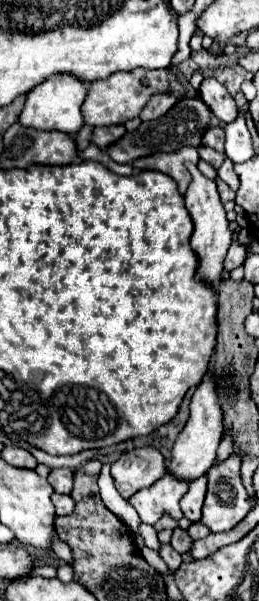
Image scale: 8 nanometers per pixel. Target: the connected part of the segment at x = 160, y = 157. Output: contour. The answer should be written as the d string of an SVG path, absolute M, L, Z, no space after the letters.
M190 146L190 148L182 148L178 152L156 152L152 156L144 156L134 160L132 164L138 170L158 170L162 174L168 174L176 184L178 184L178 192L184 194L188 184L190 184L190 172L186 170L184 162L198 162L198 148Z

